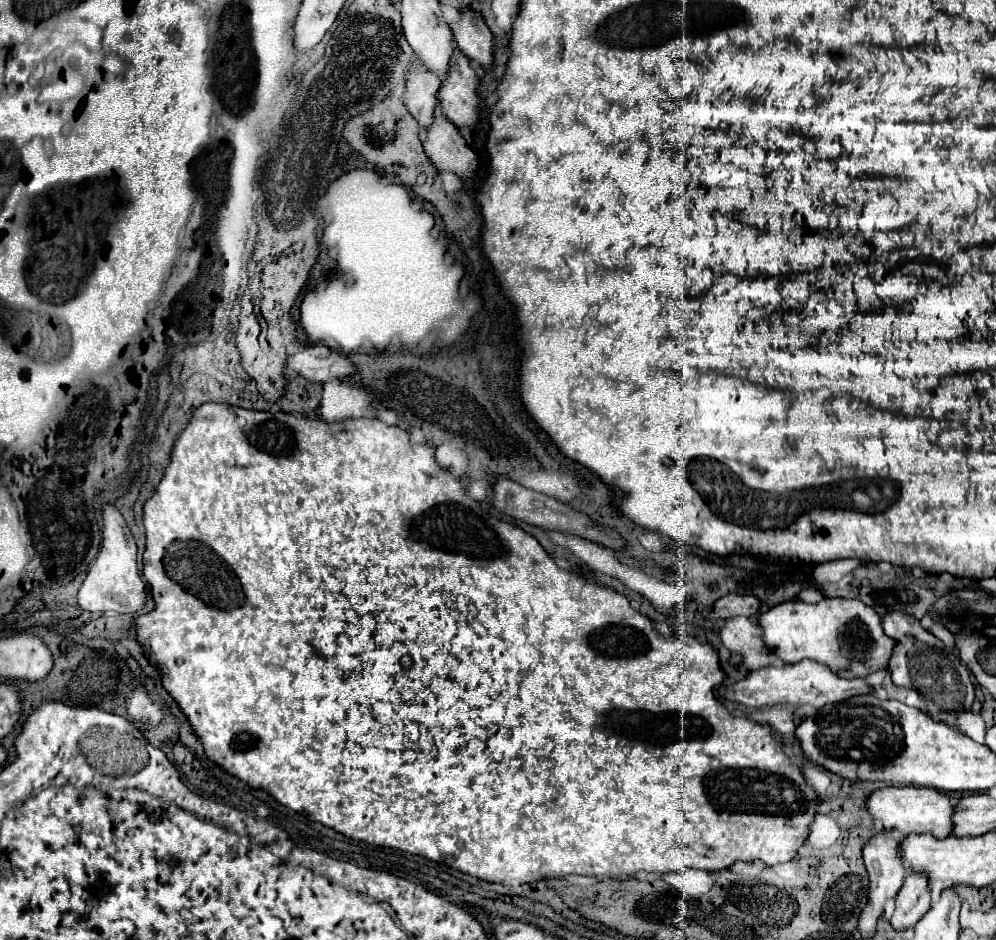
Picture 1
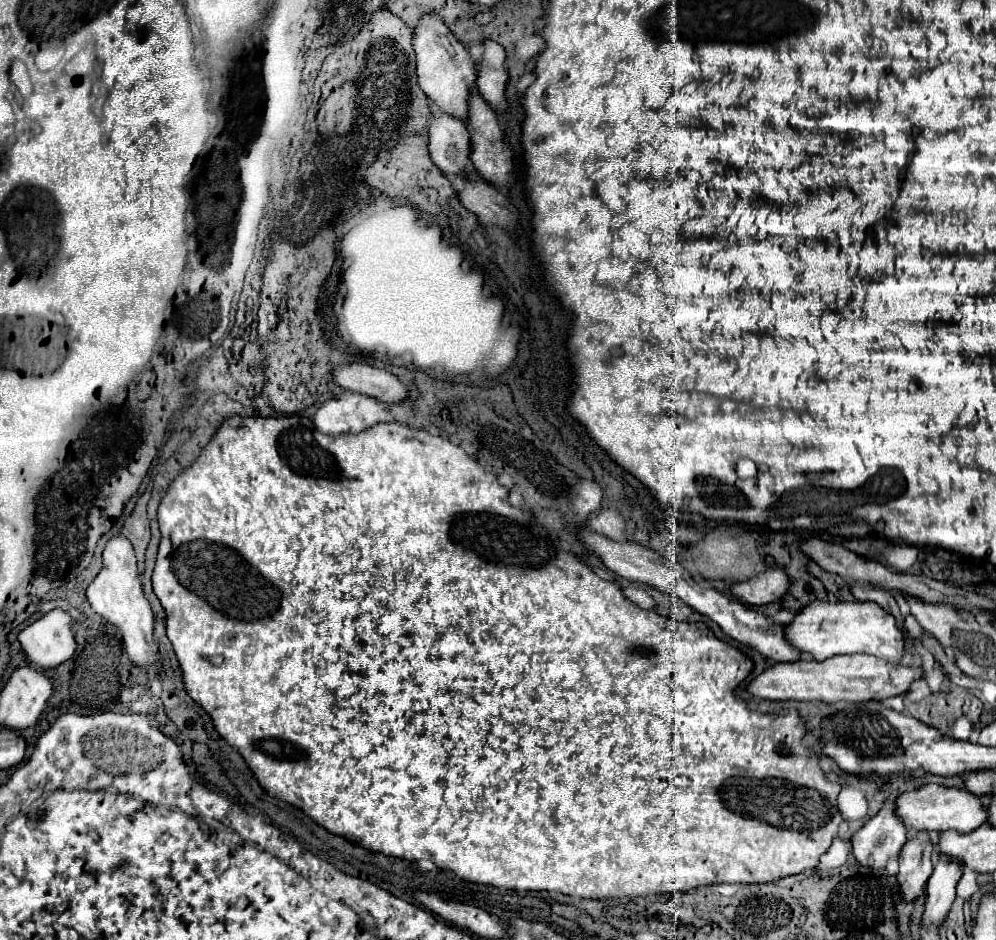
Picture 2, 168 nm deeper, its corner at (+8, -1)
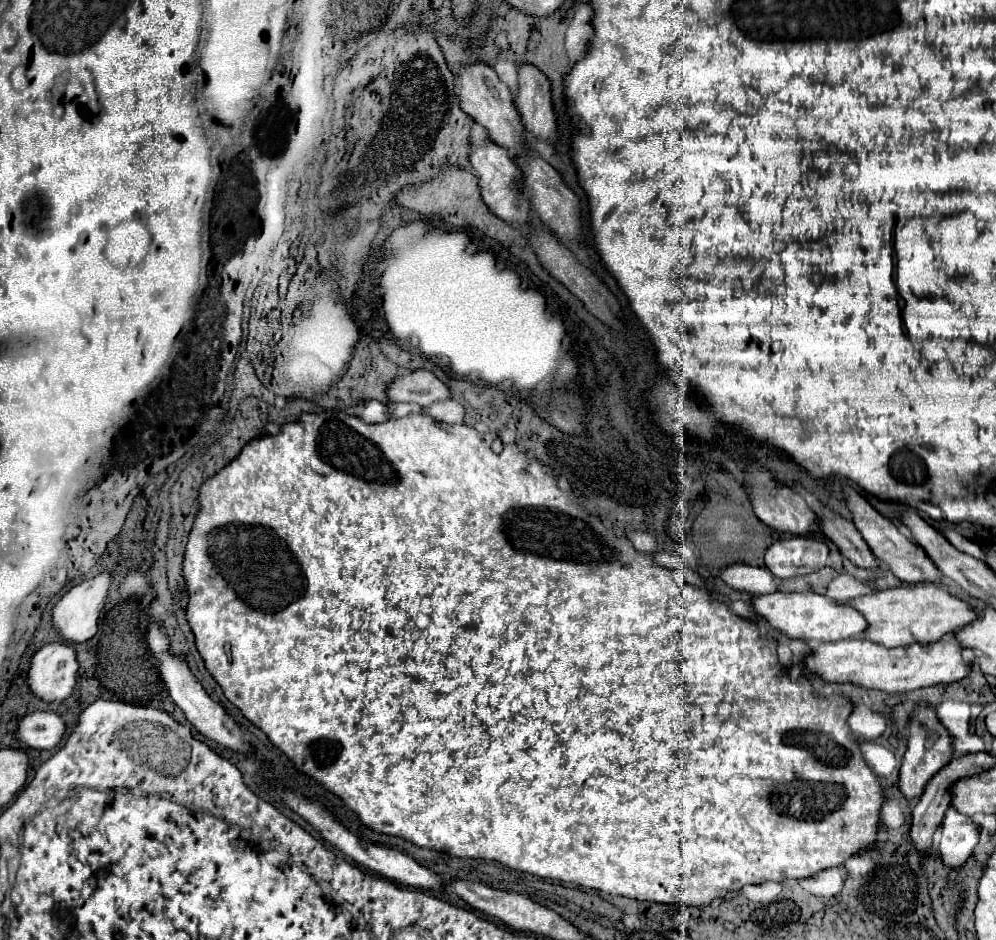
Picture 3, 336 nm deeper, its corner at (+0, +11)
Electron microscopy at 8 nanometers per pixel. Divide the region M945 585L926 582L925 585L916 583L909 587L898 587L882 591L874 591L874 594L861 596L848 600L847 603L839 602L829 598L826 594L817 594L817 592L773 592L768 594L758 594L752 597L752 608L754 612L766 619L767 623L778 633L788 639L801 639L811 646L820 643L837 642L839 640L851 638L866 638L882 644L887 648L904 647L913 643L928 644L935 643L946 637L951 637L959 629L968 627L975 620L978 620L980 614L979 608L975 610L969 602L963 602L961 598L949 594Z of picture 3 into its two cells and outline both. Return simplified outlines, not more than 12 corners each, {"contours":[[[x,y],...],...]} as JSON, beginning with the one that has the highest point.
{"contours":[[[926,582],[848,600],[887,648],[935,643],[979,608]],[[817,592],[754,595],[754,612],[811,646],[858,638],[856,608]]]}

